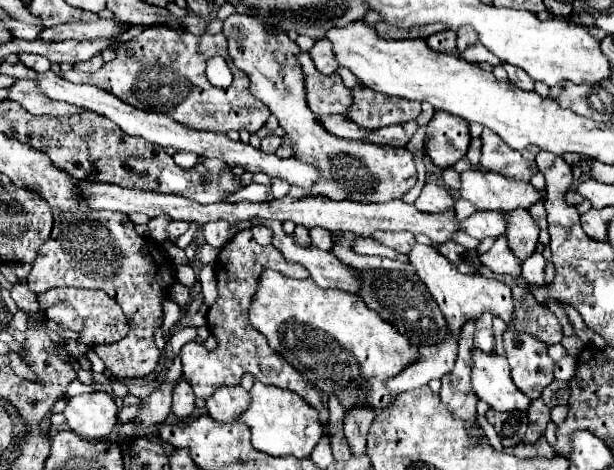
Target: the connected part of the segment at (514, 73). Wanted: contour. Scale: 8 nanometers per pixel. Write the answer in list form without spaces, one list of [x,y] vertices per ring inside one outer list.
[[[503,64],[509,80],[519,86],[521,90],[533,90],[533,80],[529,78],[529,74],[525,74],[521,68],[515,68],[515,66],[509,66],[509,64]]]

